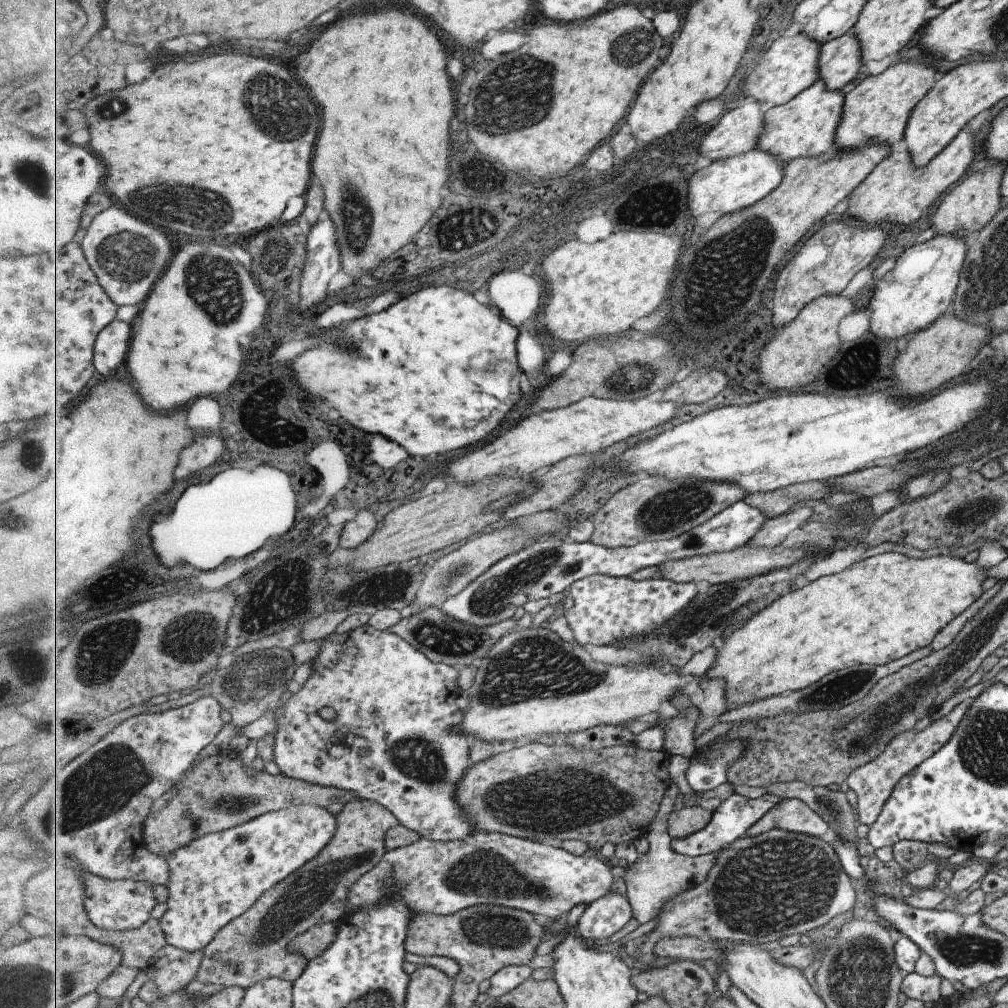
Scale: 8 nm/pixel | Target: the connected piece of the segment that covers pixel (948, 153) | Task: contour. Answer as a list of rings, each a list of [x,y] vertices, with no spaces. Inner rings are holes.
[[[961,130],[952,142],[929,164],[915,168],[910,153],[890,152],[874,168],[872,174],[848,197],[847,213],[868,227],[910,226],[920,220],[922,212],[932,206],[940,194],[960,182],[974,158],[974,132]]]

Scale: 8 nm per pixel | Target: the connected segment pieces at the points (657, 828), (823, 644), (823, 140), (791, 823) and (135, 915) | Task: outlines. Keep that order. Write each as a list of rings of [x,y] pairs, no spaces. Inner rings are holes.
[[[673,782],[663,800],[659,815],[645,834],[651,842],[651,851],[644,856],[640,856],[636,864],[631,865],[623,880],[623,889],[629,895],[635,908],[635,918],[641,924],[646,924],[654,918],[659,918],[667,908],[667,904],[672,899],[698,888],[702,883],[707,882],[712,869],[717,865],[722,851],[717,851],[709,855],[693,857],[683,855],[674,848],[674,838],[671,835],[669,822],[676,808],[676,800],[680,798],[680,786]]]
[[[883,553],[877,556],[861,560],[850,564],[847,568],[838,574],[824,575],[805,587],[792,593],[780,597],[776,602],[768,605],[764,610],[758,611],[749,621],[731,635],[724,637],[725,645],[718,650],[715,655],[713,667],[707,672],[707,678],[723,678],[727,685],[725,690],[728,692],[728,708],[746,706],[749,703],[762,702],[766,699],[778,695],[786,695],[789,692],[801,691],[802,689],[812,687],[817,680],[832,674],[834,671],[840,671],[854,665],[885,665],[889,662],[905,657],[915,650],[927,647],[932,639],[950,620],[962,614],[974,601],[982,594],[982,582],[985,580],[986,570],[976,566],[975,562],[966,563],[963,558],[950,555],[936,555],[929,558],[909,558],[906,555],[898,553]]]
[[[820,79],[813,87],[801,92],[794,100],[781,107],[768,108],[766,132],[762,135],[759,148],[781,157],[785,163],[796,159],[826,156],[835,148],[836,132],[841,116],[844,115],[845,95],[840,91],[829,91]]]
[[[784,799],[749,831],[750,837],[757,837],[774,829],[793,833],[804,833],[825,838],[830,834],[828,823],[814,808],[802,799]]]
[[[83,870],[83,882],[87,886],[86,908],[90,918],[99,927],[108,931],[131,931],[142,928],[152,919],[152,910],[158,906],[154,886],[135,880],[109,879]]]

